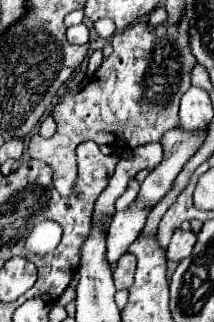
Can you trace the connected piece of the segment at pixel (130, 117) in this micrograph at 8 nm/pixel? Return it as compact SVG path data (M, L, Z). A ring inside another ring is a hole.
M138 21L122 31L112 35L114 53L102 61L94 79L76 95L64 95L52 109L52 117L56 119L56 133L52 137L42 137L40 133L32 133L28 141L28 155L32 159L46 161L54 169L54 187L62 195L70 195L72 183L76 181L76 155L74 149L82 141L96 141L98 145L118 145L126 149L134 149L148 141L160 141L164 131L174 129L178 123L178 105L180 97L190 87L190 71L196 65L196 57L190 51L190 35L188 21L180 21L176 25L168 25L166 21L158 27L150 27L146 21Z

